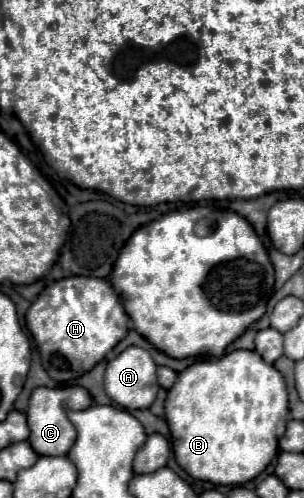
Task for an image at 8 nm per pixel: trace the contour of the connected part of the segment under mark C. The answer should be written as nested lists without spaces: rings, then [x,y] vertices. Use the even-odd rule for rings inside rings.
[[[38,387],[38,389],[34,389],[30,403],[28,403],[28,411],[26,411],[28,427],[30,427],[28,441],[34,447],[34,451],[38,455],[66,455],[76,439],[76,431],[74,431],[70,419],[66,417],[66,409],[78,411],[78,409],[86,409],[90,405],[92,405],[92,397],[82,387],[56,387],[56,389]]]

